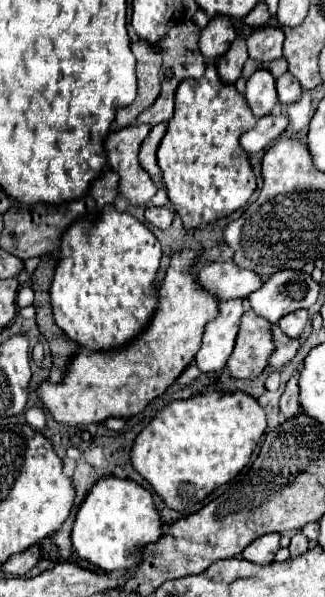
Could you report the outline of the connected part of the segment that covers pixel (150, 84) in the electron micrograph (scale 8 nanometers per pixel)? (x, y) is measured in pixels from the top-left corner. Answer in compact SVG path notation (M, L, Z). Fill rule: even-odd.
M139 40L139 42L131 44L131 50L137 58L139 88L137 88L137 98L133 100L133 104L127 106L127 108L121 108L117 112L115 122L119 126L129 126L131 122L135 122L135 118L143 110L147 110L157 100L157 96L161 92L161 82L159 82L161 54L157 54L157 50L145 40Z

